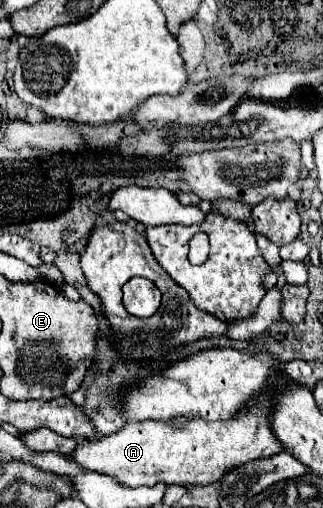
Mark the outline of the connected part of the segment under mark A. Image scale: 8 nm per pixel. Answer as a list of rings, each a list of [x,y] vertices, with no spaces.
[[[261,397],[241,417],[229,419],[229,421],[209,423],[209,421],[193,419],[193,421],[167,421],[167,423],[161,423],[161,421],[127,423],[123,429],[119,429],[113,435],[103,437],[101,441],[79,443],[75,451],[67,455],[67,459],[75,461],[83,471],[107,473],[117,483],[127,485],[127,487],[143,487],[143,485],[153,487],[157,483],[167,483],[167,485],[173,483],[173,485],[183,485],[183,487],[185,485],[211,485],[211,483],[221,481],[221,477],[225,477],[225,473],[229,473],[231,469],[241,467],[255,459],[273,457],[275,453],[283,449],[269,429],[269,421],[267,421],[269,407],[271,407],[271,399]]]

